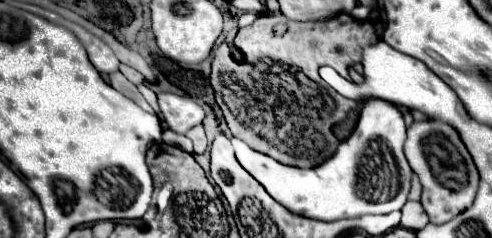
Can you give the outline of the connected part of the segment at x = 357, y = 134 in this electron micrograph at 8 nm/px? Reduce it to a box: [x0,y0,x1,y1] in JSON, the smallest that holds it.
[233,99,409,221]

